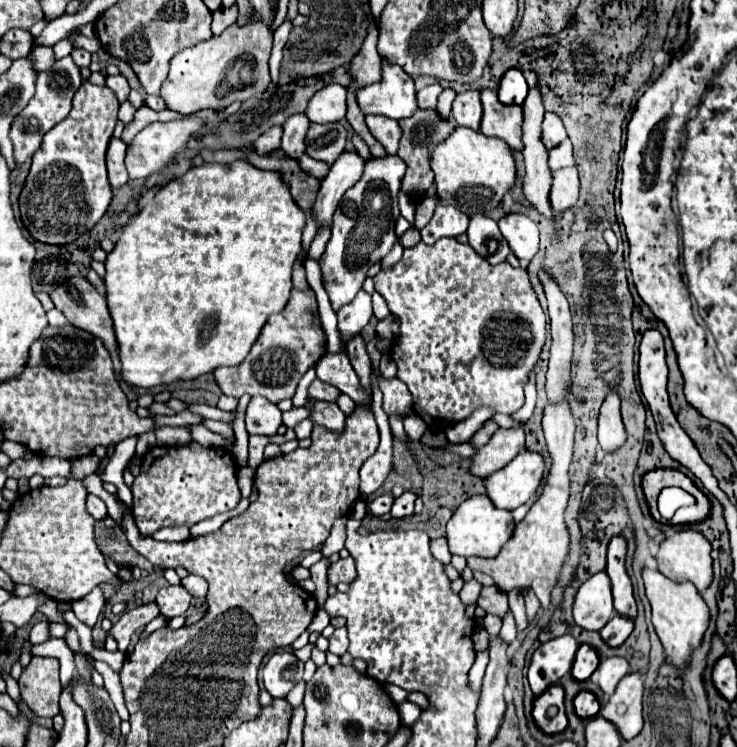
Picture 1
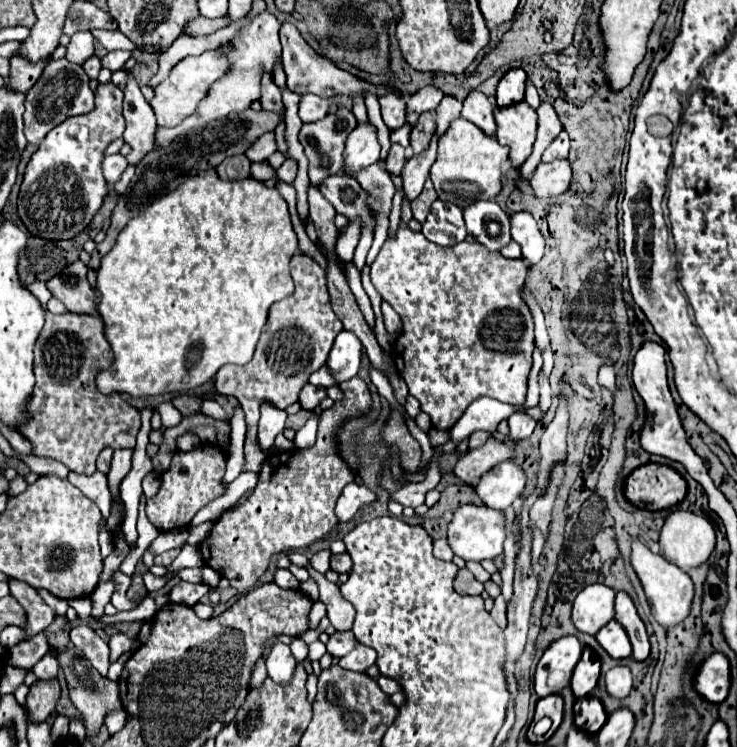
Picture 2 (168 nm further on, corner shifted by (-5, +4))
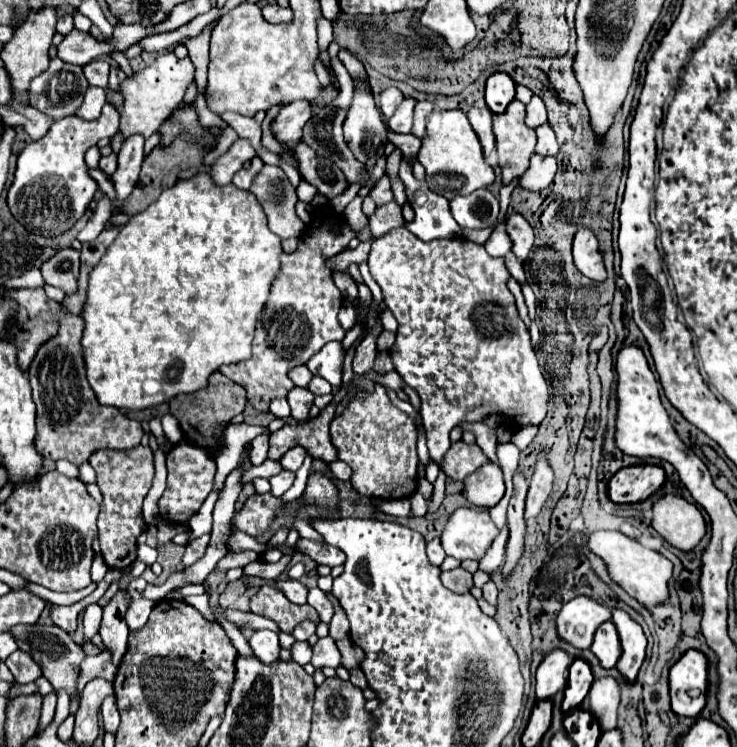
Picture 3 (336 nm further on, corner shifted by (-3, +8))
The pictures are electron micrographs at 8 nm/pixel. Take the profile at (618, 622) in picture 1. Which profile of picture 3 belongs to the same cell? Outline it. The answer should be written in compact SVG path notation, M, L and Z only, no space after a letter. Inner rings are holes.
M605 621L603 625L599 625L591 651L599 657L599 661L605 669L611 669L617 665L617 661L621 657L621 639L617 637L617 629L611 621Z

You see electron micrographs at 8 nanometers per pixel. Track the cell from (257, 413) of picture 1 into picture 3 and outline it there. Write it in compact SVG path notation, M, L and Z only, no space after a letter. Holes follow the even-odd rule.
M261 433L251 441L251 461L253 465L261 465L267 459L267 443L269 443L269 433Z

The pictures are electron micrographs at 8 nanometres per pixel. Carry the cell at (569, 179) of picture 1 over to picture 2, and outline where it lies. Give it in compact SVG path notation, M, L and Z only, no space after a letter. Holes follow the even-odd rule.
M551 161L537 165L531 177L531 187L537 197L553 197L567 191L569 181L571 181L569 161Z

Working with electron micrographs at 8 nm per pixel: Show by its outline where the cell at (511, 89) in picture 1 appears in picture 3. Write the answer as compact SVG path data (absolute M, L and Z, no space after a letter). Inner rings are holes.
M493 73L487 79L485 101L493 113L503 113L515 99L515 81L507 73Z

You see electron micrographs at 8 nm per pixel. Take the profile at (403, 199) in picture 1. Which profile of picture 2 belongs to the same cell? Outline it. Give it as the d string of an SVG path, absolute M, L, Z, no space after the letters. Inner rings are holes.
M385 93L379 97L381 115L389 129L399 129L405 123L405 99L395 93Z

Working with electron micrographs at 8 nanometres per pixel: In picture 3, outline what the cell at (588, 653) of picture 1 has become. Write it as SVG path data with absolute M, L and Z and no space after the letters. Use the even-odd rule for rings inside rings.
M577 657L569 669L569 679L565 685L565 699L563 699L563 711L571 711L577 709L583 699L587 697L589 689L593 683L593 673L591 667L585 659Z

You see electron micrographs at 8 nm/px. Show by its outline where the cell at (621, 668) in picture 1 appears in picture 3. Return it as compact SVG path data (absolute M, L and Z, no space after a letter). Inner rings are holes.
M603 677L593 681L589 691L589 711L597 717L603 731L617 727L617 707L621 701L619 681Z

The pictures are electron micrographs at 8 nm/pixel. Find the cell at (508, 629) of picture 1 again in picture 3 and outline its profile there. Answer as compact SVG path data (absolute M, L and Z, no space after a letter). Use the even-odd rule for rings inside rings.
M509 493L509 497L505 495L505 497L501 499L501 503L489 511L493 523L495 523L499 529L503 529L503 527L507 525L507 507L509 507L509 499L511 499L511 493Z

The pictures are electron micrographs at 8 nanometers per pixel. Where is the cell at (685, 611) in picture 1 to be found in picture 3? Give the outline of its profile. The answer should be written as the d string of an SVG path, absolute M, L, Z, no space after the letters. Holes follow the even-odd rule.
M595 531L589 537L589 549L605 559L609 567L609 575L615 583L619 583L631 597L635 597L645 607L655 607L665 603L669 595L669 579L673 577L673 563L663 555L643 547L635 539L619 533L619 531Z

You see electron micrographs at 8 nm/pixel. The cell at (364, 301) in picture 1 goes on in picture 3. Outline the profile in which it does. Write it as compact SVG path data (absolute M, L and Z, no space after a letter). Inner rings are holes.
M333 341L325 345L317 355L313 355L307 363L313 375L319 375L327 379L333 387L341 385L341 375L343 375L343 361L345 361L347 349L343 347L343 341Z

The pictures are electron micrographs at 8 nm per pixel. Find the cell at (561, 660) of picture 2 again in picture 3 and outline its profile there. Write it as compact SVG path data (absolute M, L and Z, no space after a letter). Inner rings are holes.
M553 649L543 657L535 675L537 699L549 699L567 685L571 663L573 657L563 649Z

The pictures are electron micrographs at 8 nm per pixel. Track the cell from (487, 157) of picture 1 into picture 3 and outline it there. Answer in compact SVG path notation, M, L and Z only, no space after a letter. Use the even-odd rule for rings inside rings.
M433 111L427 119L427 135L419 149L417 161L425 167L425 183L433 193L441 193L447 199L457 195L469 195L477 189L485 189L495 181L493 167L485 161L479 137L475 135L467 115L455 111Z

